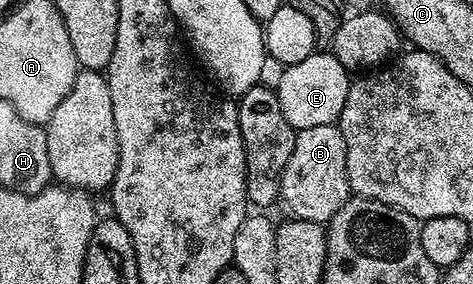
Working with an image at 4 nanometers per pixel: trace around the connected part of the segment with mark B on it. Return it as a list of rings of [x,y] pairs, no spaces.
[[[337,123],[297,129],[292,158],[284,166],[281,203],[290,207],[289,215],[296,220],[307,220],[327,225],[330,219],[350,199],[352,193],[346,169],[346,147]]]

